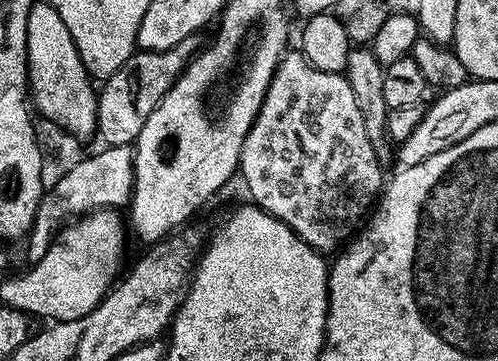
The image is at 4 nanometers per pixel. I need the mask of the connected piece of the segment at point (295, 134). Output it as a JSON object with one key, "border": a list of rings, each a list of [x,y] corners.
{"border":[[[286,52],[281,62],[278,63],[275,75],[267,87],[267,95],[259,107],[257,117],[253,120],[251,131],[247,131],[247,139],[243,139],[239,177],[245,180],[245,185],[249,188],[250,195],[253,196],[250,197],[252,204],[259,206],[260,209],[267,210],[272,217],[277,217],[283,223],[287,223],[287,227],[291,227],[295,231],[295,235],[299,235],[299,239],[303,239],[318,253],[329,255],[332,249],[338,248],[337,250],[340,250],[358,232],[362,222],[370,216],[371,210],[383,189],[381,169],[383,169],[382,162],[377,160],[375,151],[367,139],[367,131],[363,131],[363,115],[359,115],[359,103],[355,103],[355,91],[351,91],[351,83],[348,79],[340,73],[319,71],[300,52]]]}

